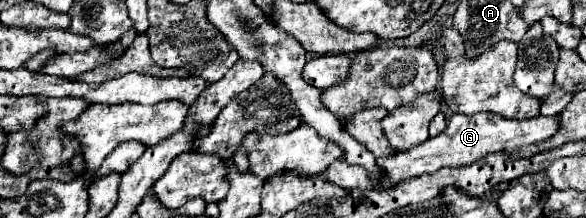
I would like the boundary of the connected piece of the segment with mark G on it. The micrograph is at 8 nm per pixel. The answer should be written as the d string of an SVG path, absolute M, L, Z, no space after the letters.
M478 112L472 116L452 114L442 134L428 138L420 146L414 146L390 158L378 158L378 166L386 174L386 186L394 186L402 180L408 180L420 174L432 174L444 166L468 166L492 152L510 152L514 148L544 142L546 138L556 134L556 130L558 130L558 118L546 118L546 116L508 120L498 114L486 114L486 112Z

